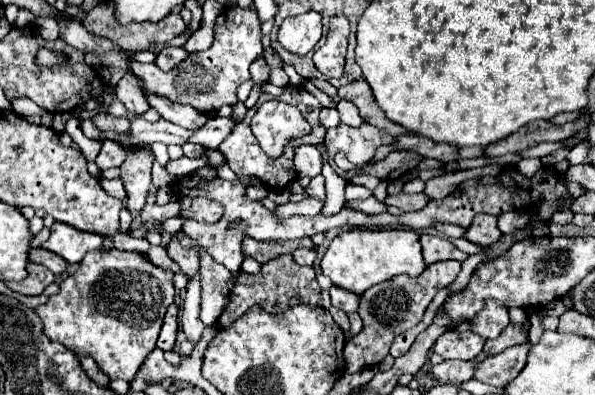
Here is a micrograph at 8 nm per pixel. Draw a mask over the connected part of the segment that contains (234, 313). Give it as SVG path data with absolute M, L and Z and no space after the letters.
M282 254L270 262L266 262L260 270L260 274L252 276L246 272L240 272L236 286L230 294L230 302L226 310L220 316L220 328L228 328L238 316L242 316L250 306L258 304L266 312L284 312L288 308L288 302L292 296L300 298L300 304L320 304L320 288L316 282L316 270L312 266L298 266L290 254Z

